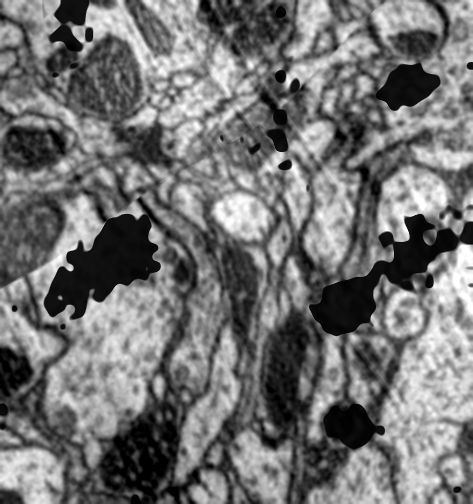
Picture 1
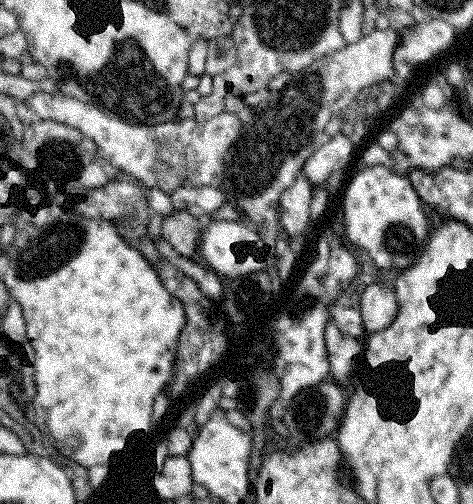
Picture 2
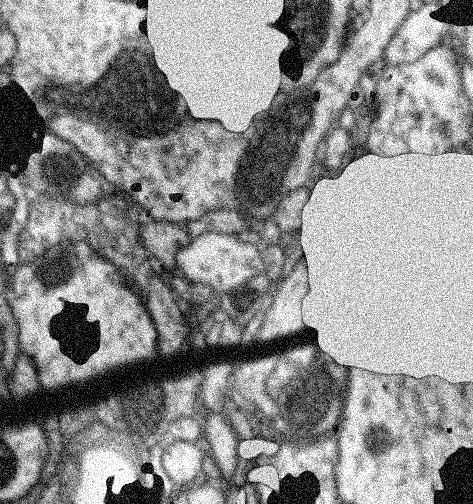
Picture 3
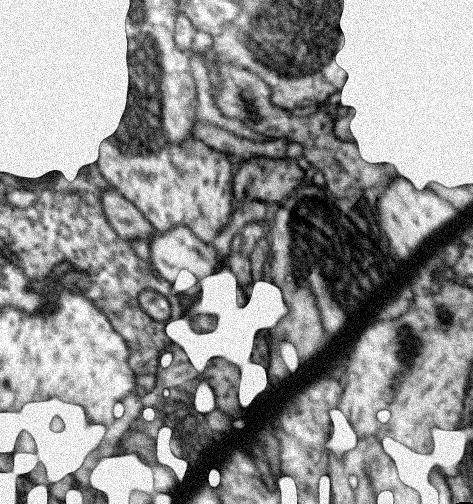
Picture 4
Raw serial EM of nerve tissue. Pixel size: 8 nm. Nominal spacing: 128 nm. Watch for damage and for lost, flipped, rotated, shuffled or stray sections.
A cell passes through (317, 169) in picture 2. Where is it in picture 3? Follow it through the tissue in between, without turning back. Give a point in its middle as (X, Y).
(340, 141)

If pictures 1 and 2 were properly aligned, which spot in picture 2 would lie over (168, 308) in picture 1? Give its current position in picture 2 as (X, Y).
(169, 347)

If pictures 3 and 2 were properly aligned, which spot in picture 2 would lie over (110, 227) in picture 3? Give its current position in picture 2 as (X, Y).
(110, 211)

